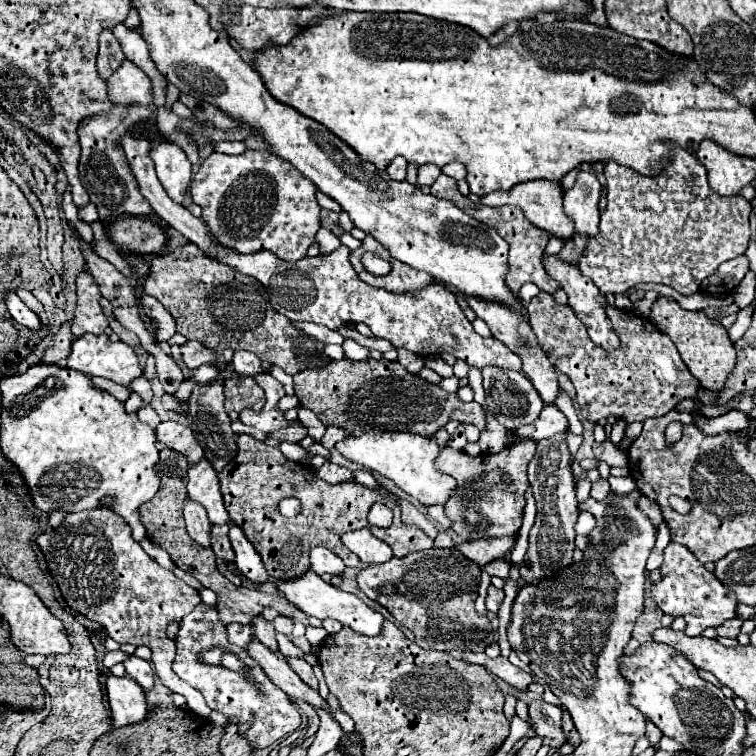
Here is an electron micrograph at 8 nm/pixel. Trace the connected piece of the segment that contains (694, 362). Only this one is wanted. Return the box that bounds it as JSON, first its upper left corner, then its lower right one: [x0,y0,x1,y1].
[649,297,737,391]

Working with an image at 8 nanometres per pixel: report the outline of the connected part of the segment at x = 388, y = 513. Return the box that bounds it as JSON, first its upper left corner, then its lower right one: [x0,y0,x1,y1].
[369,503,393,528]

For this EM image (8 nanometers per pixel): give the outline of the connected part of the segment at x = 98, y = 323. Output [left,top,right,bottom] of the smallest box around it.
[73,271,107,339]

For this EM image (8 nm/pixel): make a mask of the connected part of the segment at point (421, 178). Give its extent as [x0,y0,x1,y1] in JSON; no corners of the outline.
[417,165,441,187]

